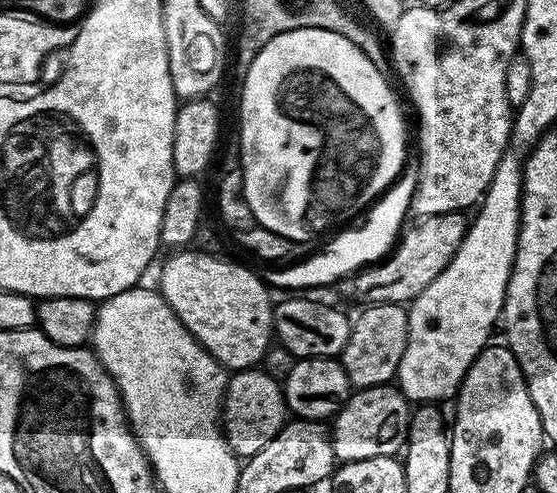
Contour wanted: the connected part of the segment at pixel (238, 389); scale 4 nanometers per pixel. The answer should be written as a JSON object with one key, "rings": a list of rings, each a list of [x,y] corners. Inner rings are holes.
{"rings":[[[257,368],[237,372],[230,377],[223,399],[223,433],[238,459],[244,460],[259,452],[259,448],[270,442],[286,421],[285,395],[278,379]]]}

